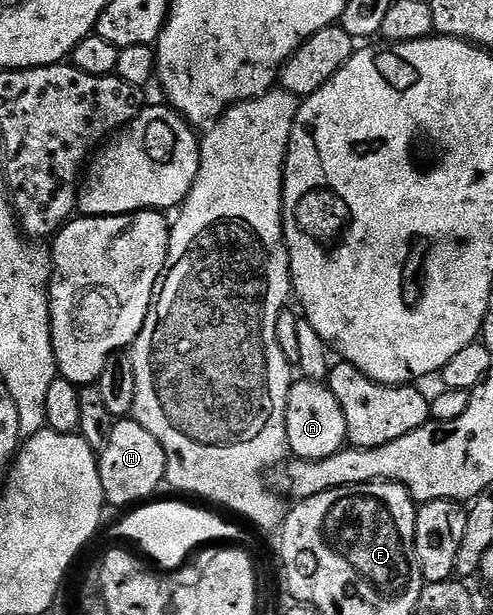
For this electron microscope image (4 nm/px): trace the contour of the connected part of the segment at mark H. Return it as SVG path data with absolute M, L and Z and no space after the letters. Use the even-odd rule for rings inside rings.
M134 417L115 422L105 449L98 452L98 461L104 497L111 507L131 509L150 500L154 496L151 494L159 486L162 488L167 478L167 458L165 449L161 449L161 441Z

